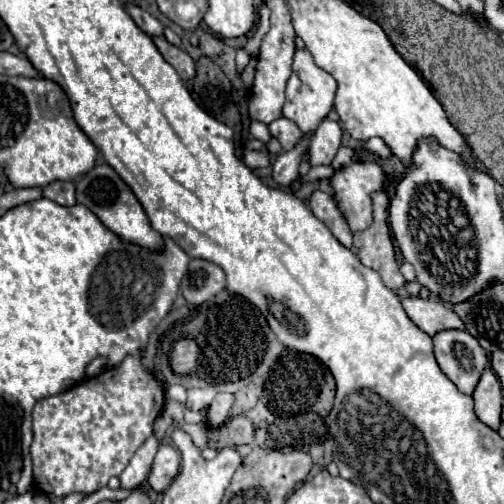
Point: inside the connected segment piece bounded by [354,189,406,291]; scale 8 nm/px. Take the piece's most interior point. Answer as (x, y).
(375, 248)

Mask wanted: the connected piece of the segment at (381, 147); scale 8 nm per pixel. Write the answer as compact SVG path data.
M378 137L370 139L370 141L364 145L364 149L366 149L368 153L372 153L372 155L380 157L380 159L388 159L388 157L392 155L392 153L390 153L390 149L386 149L386 143L384 143L382 139L378 139Z

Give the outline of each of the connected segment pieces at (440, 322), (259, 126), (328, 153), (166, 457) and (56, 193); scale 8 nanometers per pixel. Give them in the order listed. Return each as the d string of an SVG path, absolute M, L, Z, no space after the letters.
M406 297L406 299L402 299L402 307L406 309L406 313L414 321L414 325L418 329L422 329L424 333L428 333L430 337L434 337L436 333L440 333L444 329L464 329L464 323L460 321L460 317L456 317L456 313L452 313L452 309L444 307L434 297L428 297L428 299Z
M252 121L252 125L250 125L250 135L252 135L254 139L258 139L258 141L264 141L264 143L268 143L268 141L272 139L268 127L266 127L264 123L260 123L260 121Z
M324 119L310 139L310 163L312 165L330 165L340 145L342 145L340 123Z
M162 443L158 447L158 453L154 457L154 463L152 463L152 471L148 475L148 483L152 485L154 491L164 491L172 479L178 475L178 469L180 469L180 453L172 447L172 445L166 445Z
M54 181L44 187L44 197L48 197L50 201L54 201L58 205L72 207L72 205L76 205L74 183L72 181Z

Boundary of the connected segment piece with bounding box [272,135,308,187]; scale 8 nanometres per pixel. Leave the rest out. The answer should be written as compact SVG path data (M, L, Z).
M308 135L292 151L284 151L276 157L276 161L272 165L272 179L280 187L290 187L298 179L298 165L302 161L306 147L308 147Z

